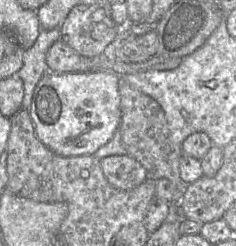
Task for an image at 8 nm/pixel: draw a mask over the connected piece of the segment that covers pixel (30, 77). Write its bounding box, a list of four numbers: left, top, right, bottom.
[17,28,60,110]

